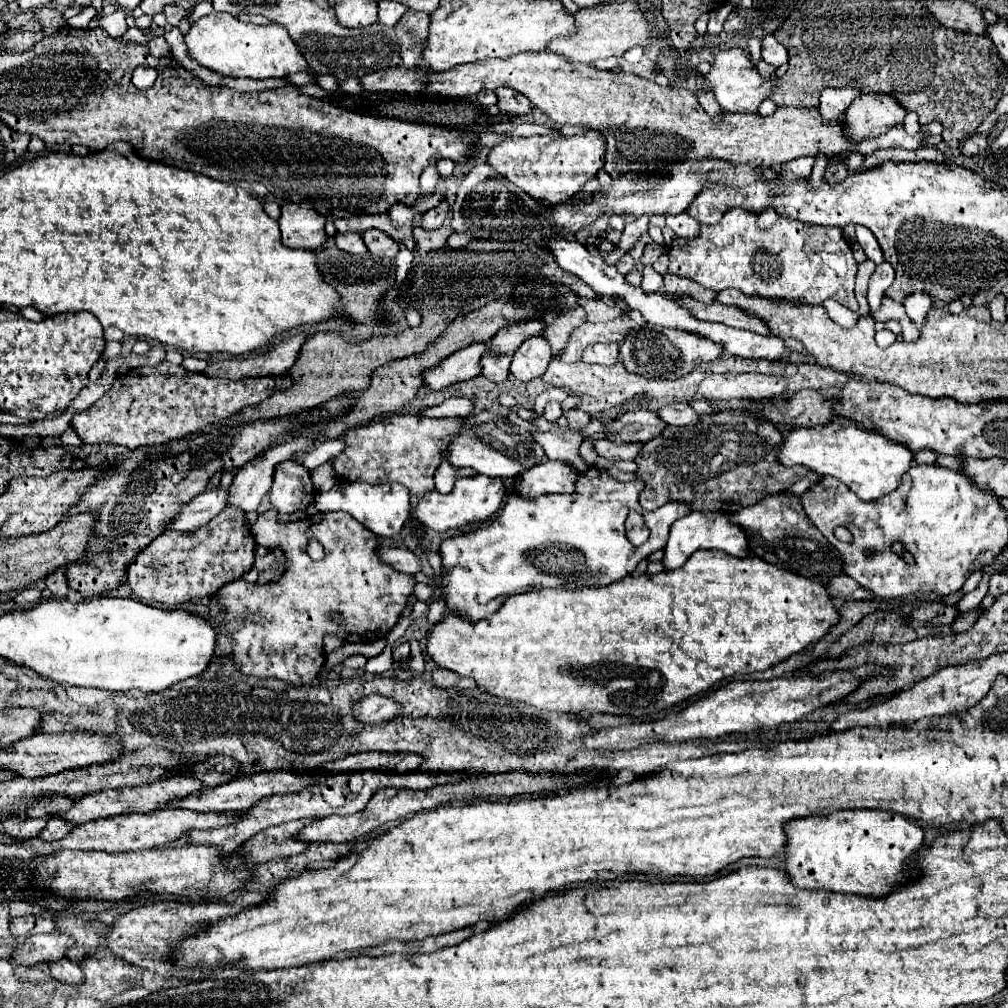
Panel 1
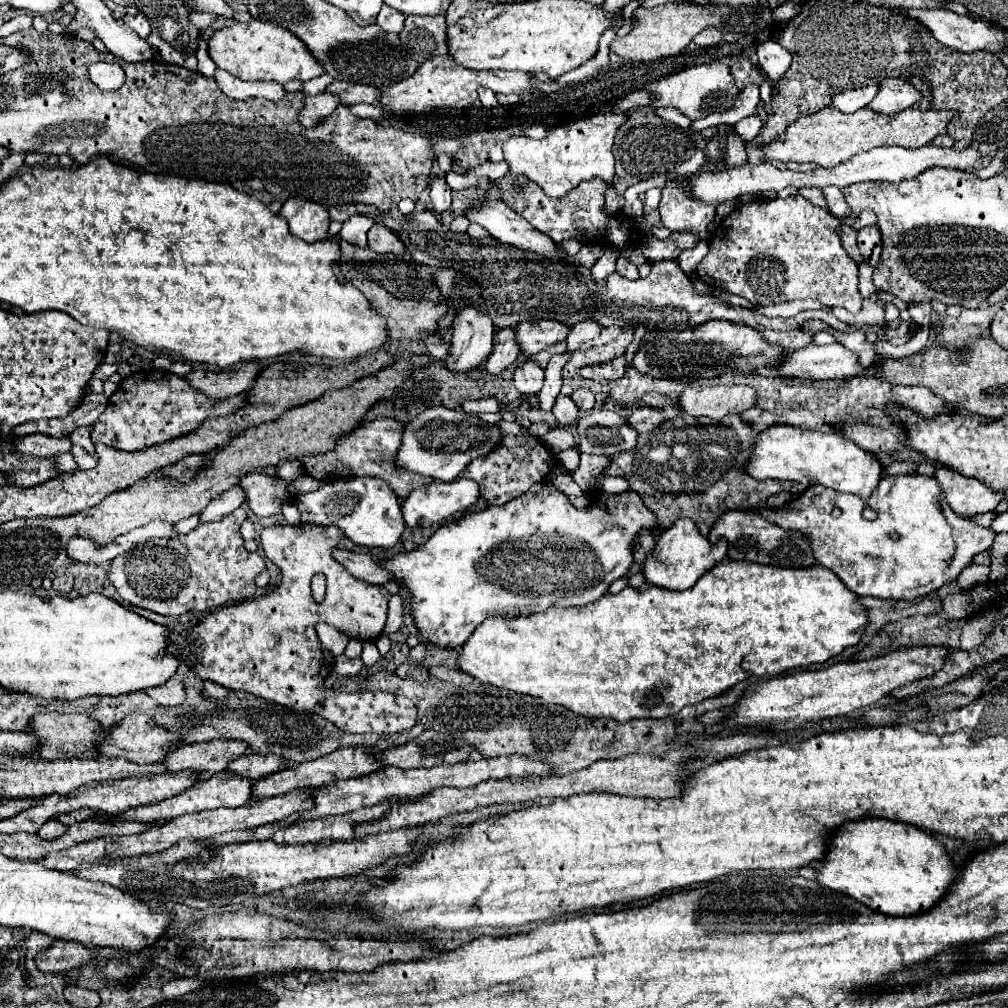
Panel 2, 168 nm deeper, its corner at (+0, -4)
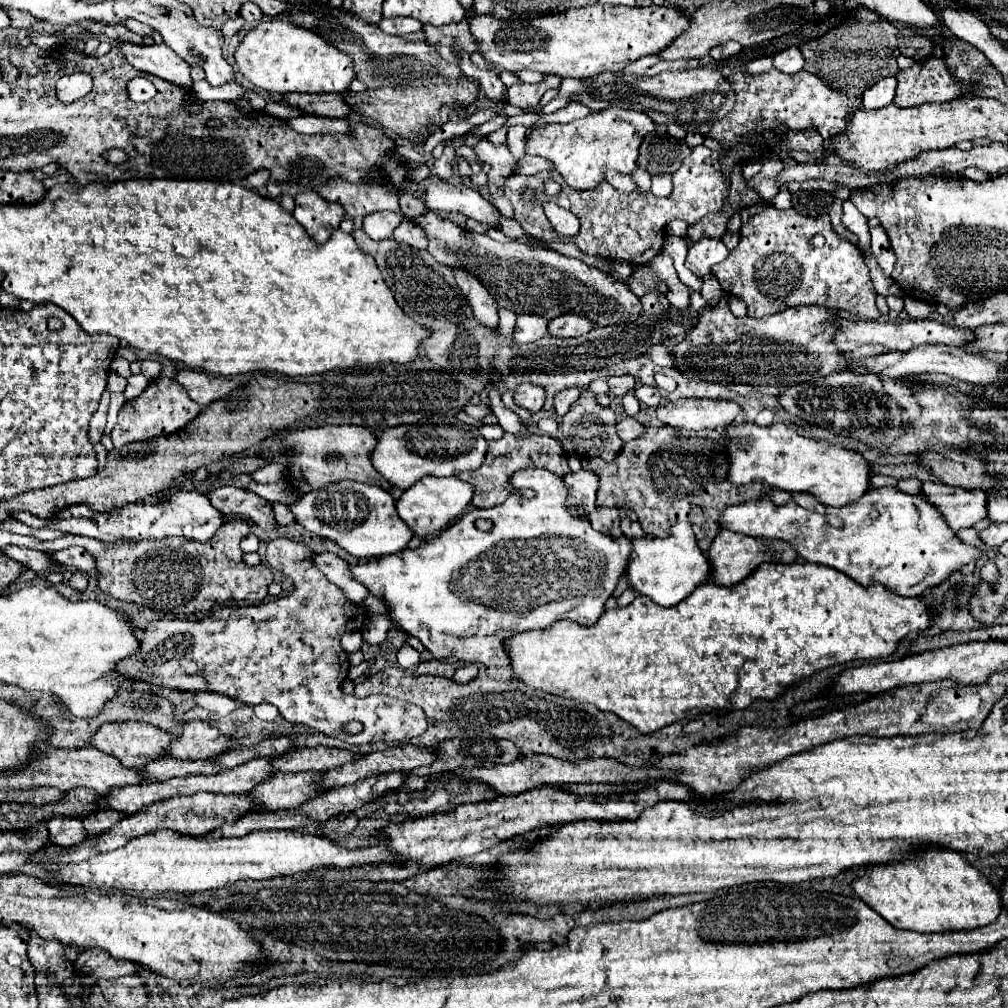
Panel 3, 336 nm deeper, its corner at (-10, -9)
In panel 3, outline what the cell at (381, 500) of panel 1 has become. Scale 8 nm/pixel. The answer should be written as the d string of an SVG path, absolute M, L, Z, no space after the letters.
M353 480L331 482L319 490L303 494L299 502L289 504L289 510L293 512L295 522L305 530L333 540L355 558L373 558L401 552L413 538L411 528L399 518L391 494L373 484L359 484Z

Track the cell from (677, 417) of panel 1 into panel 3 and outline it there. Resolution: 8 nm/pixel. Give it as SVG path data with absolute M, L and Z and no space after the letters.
M623 418L621 422L617 422L615 428L617 428L617 434L623 442L629 442L629 440L637 438L645 430L645 426L639 424L635 418Z

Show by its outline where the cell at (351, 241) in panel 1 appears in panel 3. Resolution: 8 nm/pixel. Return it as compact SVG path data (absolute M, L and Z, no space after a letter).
M375 212L375 214L365 216L363 230L373 240L385 240L385 238L389 238L393 234L393 230L401 222L403 222L401 214L395 214L395 212Z

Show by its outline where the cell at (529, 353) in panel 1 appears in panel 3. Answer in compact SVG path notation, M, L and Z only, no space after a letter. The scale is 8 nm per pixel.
M521 384L515 394L513 400L517 402L517 406L529 410L529 412L539 412L543 408L545 402L545 390L541 386L533 386L533 384Z

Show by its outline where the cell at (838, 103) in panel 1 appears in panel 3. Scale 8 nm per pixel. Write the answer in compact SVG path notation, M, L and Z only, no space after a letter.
M895 76L881 78L879 82L875 82L875 86L871 86L871 90L863 92L863 108L875 110L875 108L883 108L883 106L891 104L895 90L897 90L897 78Z

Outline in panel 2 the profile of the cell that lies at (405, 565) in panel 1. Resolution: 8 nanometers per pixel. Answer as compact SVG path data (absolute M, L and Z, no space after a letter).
M335 549L333 551L335 559L341 561L355 577L367 581L367 583L377 583L383 585L387 581L393 581L393 573L389 573L379 559L371 557L369 553L353 553L345 549Z

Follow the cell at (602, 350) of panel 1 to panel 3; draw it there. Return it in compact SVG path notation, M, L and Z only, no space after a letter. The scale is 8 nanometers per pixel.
M613 376L609 378L609 394L613 396L625 396L635 386L633 376Z

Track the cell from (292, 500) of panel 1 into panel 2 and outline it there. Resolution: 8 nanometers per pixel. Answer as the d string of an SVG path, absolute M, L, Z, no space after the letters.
M249 473L239 483L247 493L247 503L257 517L281 513L281 505L293 503L287 493L289 481L265 473Z

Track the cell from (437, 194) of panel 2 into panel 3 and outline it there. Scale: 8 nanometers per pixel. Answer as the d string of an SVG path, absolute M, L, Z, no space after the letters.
M445 146L445 152L441 158L435 160L433 168L435 172L443 178L443 180L449 180L453 176L453 160L455 160L455 148L453 146Z

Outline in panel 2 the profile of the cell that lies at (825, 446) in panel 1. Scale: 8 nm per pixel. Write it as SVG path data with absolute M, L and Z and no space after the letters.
M773 425L763 431L757 437L753 455L745 469L755 479L789 479L805 487L819 483L839 493L859 495L863 501L867 501L869 493L873 493L885 473L883 463L873 453L843 439L841 435L795 425Z

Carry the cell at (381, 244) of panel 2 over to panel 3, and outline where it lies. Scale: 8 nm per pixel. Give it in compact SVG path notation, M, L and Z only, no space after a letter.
M407 218L397 226L397 230L393 232L393 238L413 248L427 248L427 242L429 242L423 228L415 220L407 220Z

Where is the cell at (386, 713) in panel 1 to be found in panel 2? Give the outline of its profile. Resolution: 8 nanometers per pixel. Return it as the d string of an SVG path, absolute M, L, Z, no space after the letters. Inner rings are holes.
M299 523L299 525L269 525L261 531L261 547L265 551L265 555L281 569L281 583L277 589L257 597L257 599L249 599L249 601L241 601L241 603L235 603L235 605L223 605L223 607L217 607L213 609L189 635L189 641L197 647L197 653L195 653L195 665L193 665L193 671L203 679L211 679L227 689L233 689L233 691L245 691L245 693L253 693L257 697L263 697L267 701L275 701L279 705L287 705L295 711L313 711L313 713L319 713L323 715L325 719L329 719L331 723L335 723L341 731L347 731L347 733L379 733L379 735L393 735L393 733L403 733L403 731L409 731L413 725L415 725L415 719L417 719L417 709L413 705L413 701L409 701L407 697L401 697L401 695L393 695L393 693L385 693L385 691L360 691L353 693L339 692L337 690L325 690L325 677L327 677L327 666L332 664L334 660L328 658L328 651L319 643L319 637L317 637L317 631L315 631L315 625L317 623L329 623L333 625L335 629L339 629L341 633L345 633L347 637L351 639L361 639L361 641L373 641L377 639L383 629L385 629L385 623L387 623L387 603L389 603L389 597L391 593L383 587L383 585L365 585L365 581L357 581L357 577L349 577L349 571L339 563L339 561L333 561L333 549L337 549L337 539L343 539L345 535L341 533L341 529L337 527L325 527L325 525L305 525L305 523ZM317 571L323 571L327 575L327 593L325 593L325 599L323 603L317 603L311 595L311 577L317 573Z

